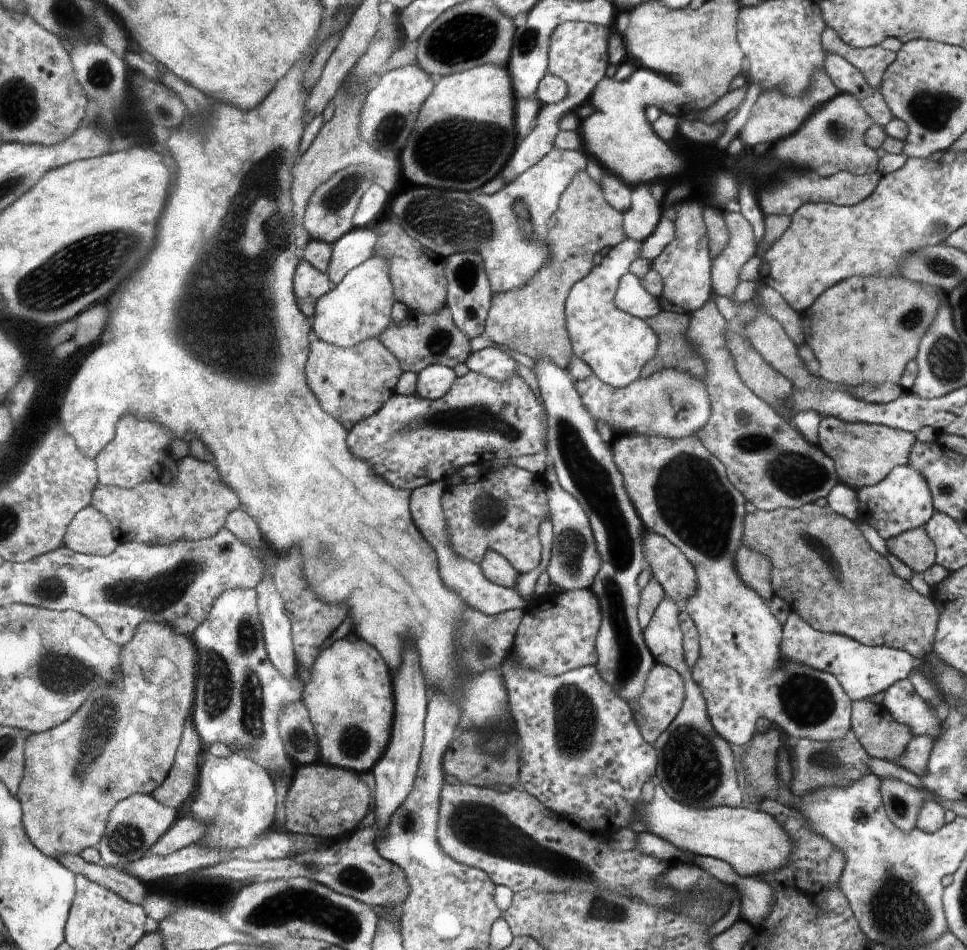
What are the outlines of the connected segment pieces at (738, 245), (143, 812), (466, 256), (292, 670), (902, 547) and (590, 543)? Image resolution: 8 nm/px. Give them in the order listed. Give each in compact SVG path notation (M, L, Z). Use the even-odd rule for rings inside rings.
M725 210L725 220L731 234L729 246L712 266L712 286L720 300L729 301L735 294L742 266L757 251L751 224L737 211Z
M138 793L123 800L111 812L107 835L98 846L104 862L108 867L120 868L148 856L153 846L175 826L178 821L176 818L178 818L177 809L163 805L154 795Z
M462 251L450 255L445 269L448 276L448 291L446 306L454 317L455 324L471 340L484 335L485 322L492 304L493 294L485 273L483 258L472 251Z
M267 575L255 588L260 596L259 606L263 612L263 628L271 663L285 677L297 675L291 622L271 575Z
M918 527L912 531L886 540L888 552L908 565L914 573L930 570L937 561L938 550L928 536L926 527Z
M552 465L546 466L543 477L548 495L549 516L553 524L551 558L547 566L549 578L562 590L590 589L594 586L594 580L603 562L595 545L591 521L579 501L562 488Z

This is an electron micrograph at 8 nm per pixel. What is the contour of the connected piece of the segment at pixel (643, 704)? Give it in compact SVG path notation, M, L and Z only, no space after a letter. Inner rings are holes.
M656 662L651 668L650 675L647 676L647 683L644 683L643 691L635 699L627 701L631 705L638 730L647 743L654 746L656 739L672 724L672 720L682 708L684 691L684 681L680 674L673 668Z

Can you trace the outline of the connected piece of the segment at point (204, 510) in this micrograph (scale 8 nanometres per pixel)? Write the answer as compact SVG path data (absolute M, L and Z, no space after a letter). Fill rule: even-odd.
M192 455L177 465L179 475L169 484L146 481L138 488L125 489L99 483L93 505L108 516L120 543L138 541L169 545L182 539L203 541L218 535L227 526L228 516L240 508L240 496L222 482L218 468L210 462L200 462Z

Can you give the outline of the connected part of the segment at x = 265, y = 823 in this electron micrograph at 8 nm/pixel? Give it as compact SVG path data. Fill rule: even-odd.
M239 753L227 757L208 754L202 767L200 786L197 797L192 801L191 810L196 818L203 820L209 826L209 834L202 842L207 845L245 845L250 839L263 835L274 820L274 804L279 798L274 798L274 784L270 774L255 761Z

